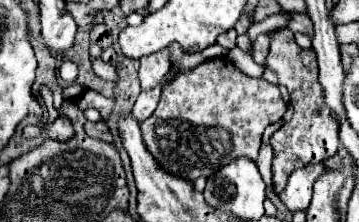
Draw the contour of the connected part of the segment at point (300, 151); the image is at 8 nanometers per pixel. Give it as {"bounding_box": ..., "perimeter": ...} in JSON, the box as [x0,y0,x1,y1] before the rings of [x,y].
{"bounding_box":[266,28,338,192],"perimeter":[[[280,28],[278,32],[270,32],[270,54],[266,60],[266,66],[278,74],[278,80],[282,86],[290,92],[290,104],[294,106],[294,116],[290,122],[286,122],[280,132],[272,134],[272,182],[274,192],[282,192],[288,176],[296,168],[304,168],[308,164],[318,164],[338,152],[338,118],[330,108],[326,108],[322,86],[318,82],[318,64],[314,60],[312,50],[304,50],[294,42],[294,34],[286,28]]]}

